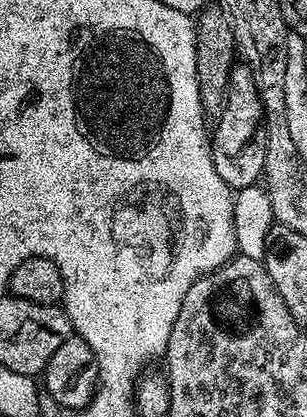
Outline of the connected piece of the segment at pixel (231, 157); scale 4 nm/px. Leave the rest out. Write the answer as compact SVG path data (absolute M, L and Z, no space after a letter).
M235 65L229 77L223 112L214 124L216 127L213 127L210 132L209 142L213 165L217 169L217 173L220 174L221 181L225 181L225 185L236 192L245 189L247 186L258 184L262 180L262 158L239 159L243 155L243 150L250 145L255 131L257 135L260 130L262 118L263 106L261 105L261 97L257 93L257 85L253 81L253 73L245 65Z

